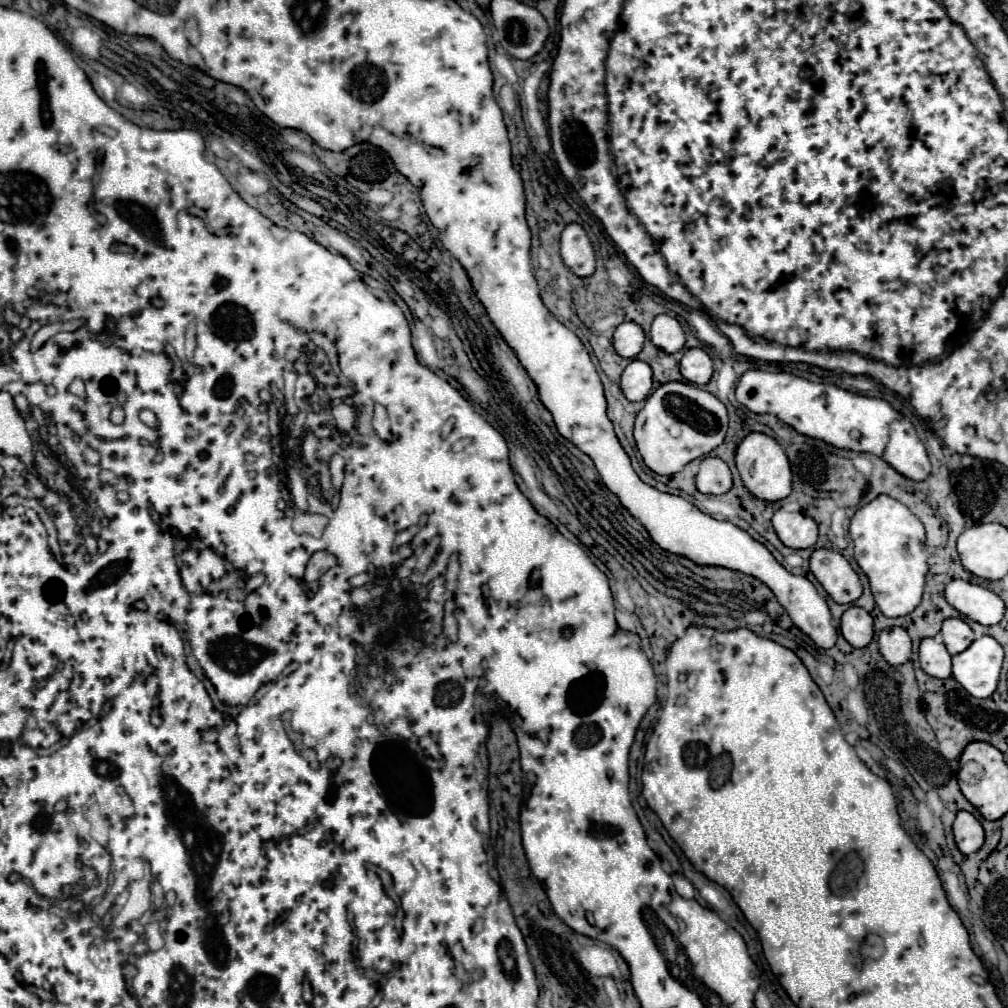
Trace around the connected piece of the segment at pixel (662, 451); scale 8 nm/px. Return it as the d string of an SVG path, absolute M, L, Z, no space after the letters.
M668 382L648 396L636 416L636 446L650 470L662 476L680 472L688 462L706 456L724 442L728 430L726 406L710 392L688 382Z

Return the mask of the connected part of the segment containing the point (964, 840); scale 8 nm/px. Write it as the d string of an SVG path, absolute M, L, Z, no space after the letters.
M958 812L954 822L954 838L962 854L974 854L984 844L984 828L970 812Z

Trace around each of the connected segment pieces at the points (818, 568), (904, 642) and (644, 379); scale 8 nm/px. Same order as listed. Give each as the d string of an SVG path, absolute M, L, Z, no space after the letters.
M814 550L810 572L838 604L852 604L862 594L862 584L850 562L836 550Z
M888 628L880 632L880 652L886 658L888 664L900 666L910 660L912 654L912 642L908 632L904 628Z
M632 360L622 374L620 386L628 400L644 400L652 390L652 368L642 360Z

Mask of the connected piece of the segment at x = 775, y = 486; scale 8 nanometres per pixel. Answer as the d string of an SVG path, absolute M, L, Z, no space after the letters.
M750 432L738 444L736 468L738 468L746 488L760 500L776 502L776 500L786 498L792 492L792 472L790 472L790 462L788 462L786 452L774 438L762 434L762 432Z

